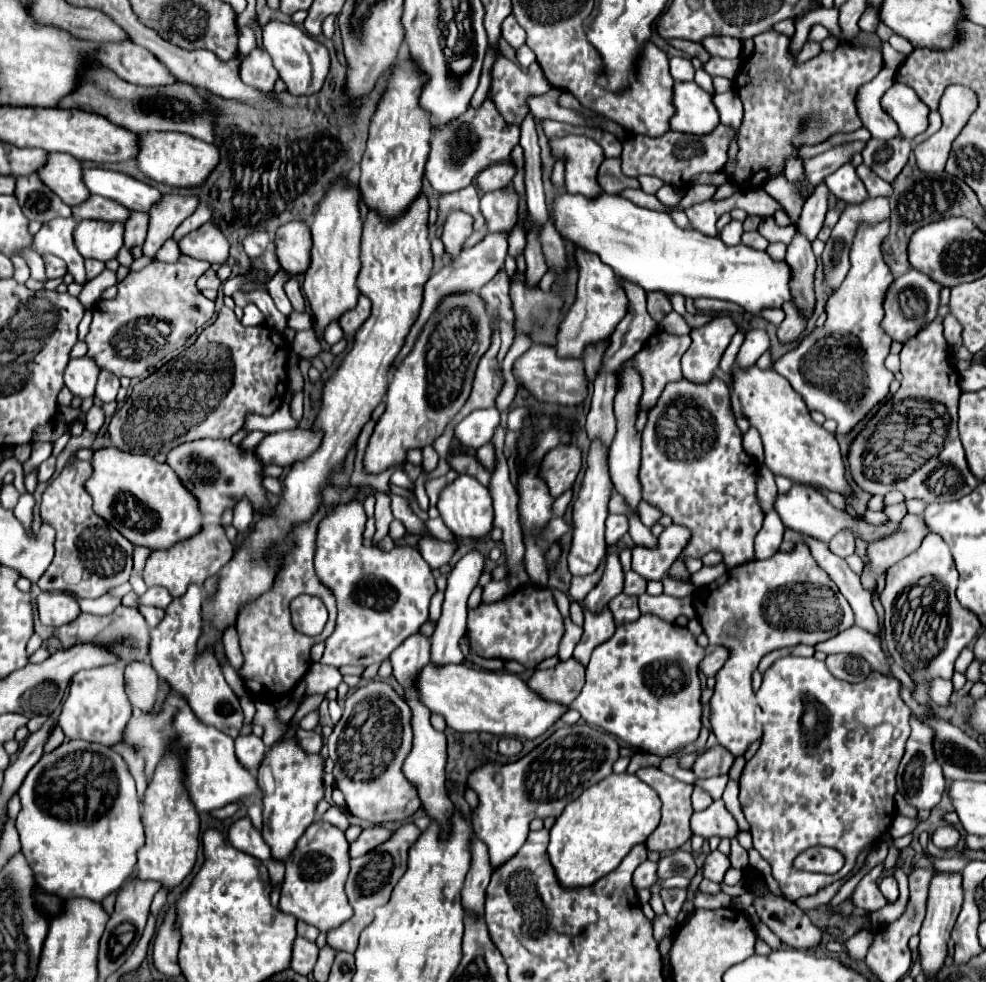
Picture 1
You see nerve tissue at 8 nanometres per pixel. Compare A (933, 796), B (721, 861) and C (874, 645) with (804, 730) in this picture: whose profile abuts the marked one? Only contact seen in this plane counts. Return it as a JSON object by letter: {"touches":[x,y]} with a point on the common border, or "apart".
{"A":{"touches":[903,754]},"B":"apart","C":{"touches":[882,673]}}

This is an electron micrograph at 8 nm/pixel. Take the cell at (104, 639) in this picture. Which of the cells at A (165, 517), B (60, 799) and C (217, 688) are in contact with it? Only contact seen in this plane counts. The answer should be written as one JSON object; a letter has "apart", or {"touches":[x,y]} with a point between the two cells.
{"A":"apart","B":"apart","C":{"touches":[149,644]}}

